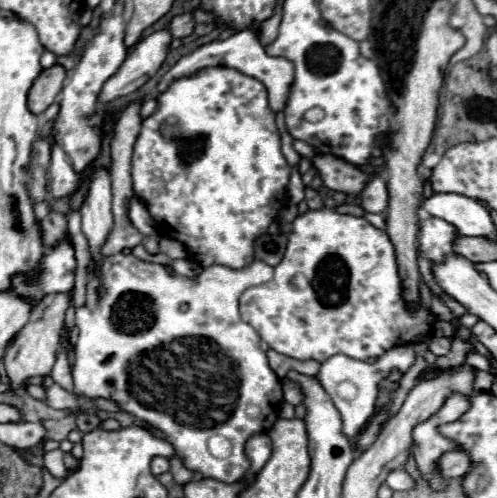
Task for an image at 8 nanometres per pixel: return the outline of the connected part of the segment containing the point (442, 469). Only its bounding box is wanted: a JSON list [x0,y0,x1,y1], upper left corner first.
[436,450,470,478]

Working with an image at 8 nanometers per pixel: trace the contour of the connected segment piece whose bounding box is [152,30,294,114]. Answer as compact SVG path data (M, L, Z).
M242 30L226 40L216 40L216 42L210 42L210 44L204 44L200 46L198 50L194 50L192 54L180 58L176 62L176 66L172 66L164 76L162 80L158 82L156 86L156 92L152 94L152 100L156 100L158 94L162 94L174 80L178 78L186 78L186 76L194 76L196 72L204 70L204 68L212 68L212 66L226 66L226 68L234 68L246 76L252 76L256 80L260 80L266 90L268 90L268 102L270 102L270 110L276 114L280 110L284 110L286 102L288 102L288 96L290 96L290 86L294 82L294 66L290 64L290 60L286 58L274 58L274 56L268 56L264 46L260 44L258 36L252 32L252 30Z

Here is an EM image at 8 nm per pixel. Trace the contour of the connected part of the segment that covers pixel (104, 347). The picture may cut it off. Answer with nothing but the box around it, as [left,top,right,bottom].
[72,254,282,482]

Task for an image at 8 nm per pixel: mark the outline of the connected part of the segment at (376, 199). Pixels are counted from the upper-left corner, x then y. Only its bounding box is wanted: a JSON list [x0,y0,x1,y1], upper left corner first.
[360,174,388,212]

